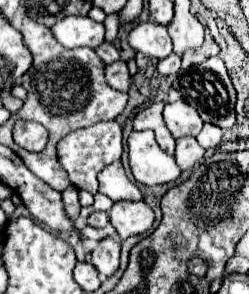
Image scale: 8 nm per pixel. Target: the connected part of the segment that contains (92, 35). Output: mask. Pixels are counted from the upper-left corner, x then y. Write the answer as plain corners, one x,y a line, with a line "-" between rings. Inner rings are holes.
64,17
52,27
54,37
66,49
92,47
96,49
104,41
104,25
92,21
90,17

